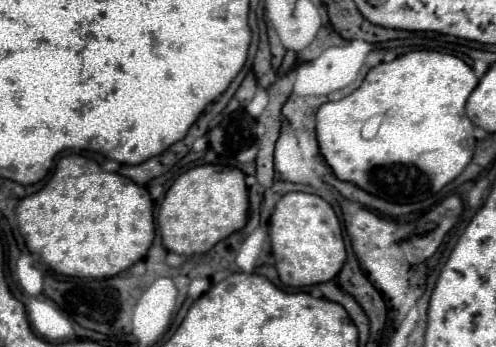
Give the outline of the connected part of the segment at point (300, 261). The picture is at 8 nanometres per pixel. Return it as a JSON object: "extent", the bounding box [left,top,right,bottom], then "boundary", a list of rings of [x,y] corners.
{"extent":[269,192,347,288],"boundary":[[[305,192],[285,194],[277,202],[269,224],[271,224],[269,236],[273,248],[271,252],[283,284],[293,288],[311,286],[311,284],[333,280],[339,274],[347,258],[343,232],[341,232],[339,218],[335,216],[335,210],[321,196],[305,194]]]}

